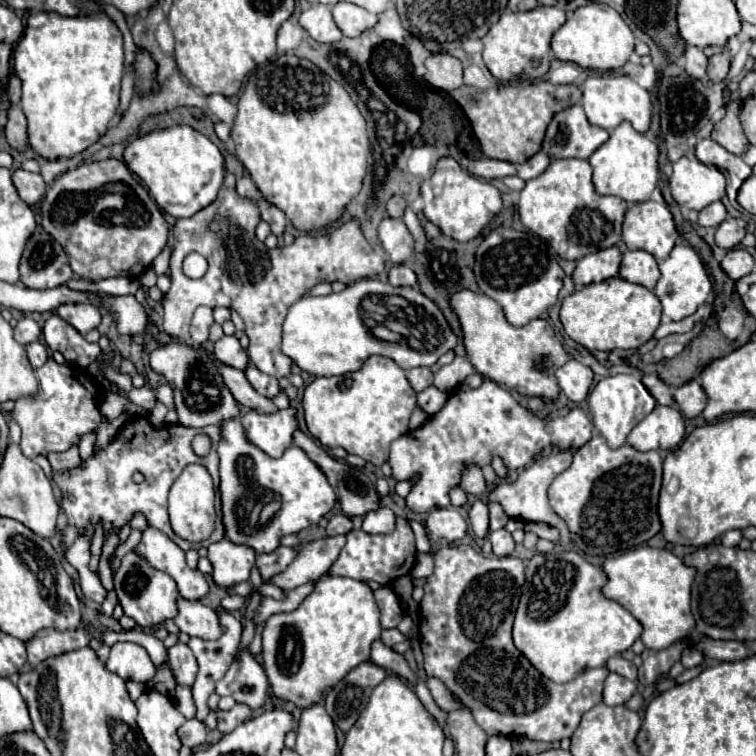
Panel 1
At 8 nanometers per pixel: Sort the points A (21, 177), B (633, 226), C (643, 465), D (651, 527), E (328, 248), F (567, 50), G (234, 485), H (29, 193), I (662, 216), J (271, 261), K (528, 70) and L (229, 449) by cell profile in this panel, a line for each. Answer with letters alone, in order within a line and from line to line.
A H
B I
C D
E J
F
G L
K

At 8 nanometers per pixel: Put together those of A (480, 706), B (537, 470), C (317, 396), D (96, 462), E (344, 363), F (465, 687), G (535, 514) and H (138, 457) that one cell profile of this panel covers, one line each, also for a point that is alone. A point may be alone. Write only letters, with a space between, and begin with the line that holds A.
A F
B G
C
D H
E

